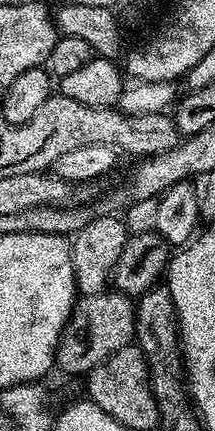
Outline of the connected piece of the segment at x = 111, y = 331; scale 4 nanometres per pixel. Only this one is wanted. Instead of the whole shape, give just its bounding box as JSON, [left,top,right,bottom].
[56,292,135,376]

